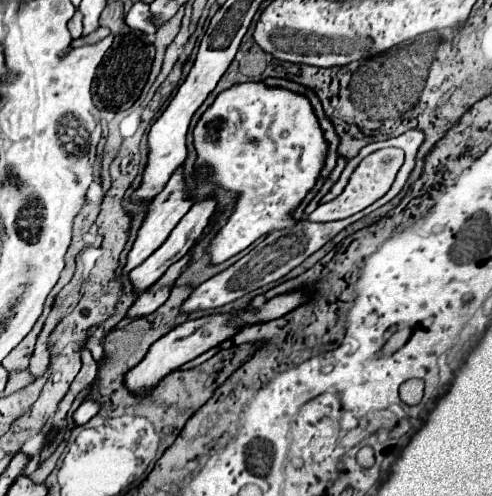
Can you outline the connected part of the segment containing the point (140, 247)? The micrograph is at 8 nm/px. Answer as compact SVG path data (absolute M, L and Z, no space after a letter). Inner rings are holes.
M180 167L180 169L170 177L170 181L168 181L168 185L162 189L162 193L158 193L158 195L154 197L154 201L150 203L148 213L146 213L146 217L144 217L140 229L138 229L136 241L134 241L130 253L128 253L126 265L124 265L124 269L122 269L122 275L128 275L128 273L130 273L134 267L138 267L146 257L150 257L150 255L168 239L168 235L172 233L172 229L174 229L174 227L178 225L178 221L188 213L190 207L192 207L192 203L190 203L190 199L188 199L186 193L184 193L184 177L182 177L182 167Z

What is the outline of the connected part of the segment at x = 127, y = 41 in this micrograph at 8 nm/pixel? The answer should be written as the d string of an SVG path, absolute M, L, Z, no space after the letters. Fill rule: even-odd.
M122 35L116 37L112 47L106 51L100 67L96 69L96 77L92 83L92 101L102 111L118 111L128 109L140 97L142 87L148 81L150 69L154 61L154 47L146 41L144 35Z

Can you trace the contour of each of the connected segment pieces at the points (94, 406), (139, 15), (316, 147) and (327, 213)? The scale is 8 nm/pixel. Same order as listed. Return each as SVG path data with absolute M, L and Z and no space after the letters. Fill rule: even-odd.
M84 401L76 411L74 411L74 415L72 415L72 419L74 419L74 423L76 425L84 425L84 423L88 423L96 413L98 413L98 403L96 401Z
M134 3L132 9L128 11L126 15L126 23L132 27L132 29L138 29L138 31L144 31L144 33L154 33L156 27L150 25L150 9L146 3Z
M264 81L236 83L204 111L192 135L196 147L194 179L236 193L232 215L204 251L210 255L210 265L228 261L258 237L298 223L294 211L316 185L328 155L328 141L304 93L270 87Z
M390 147L390 149L380 149L372 155L368 155L358 167L356 171L352 173L346 189L342 191L342 195L338 195L336 199L328 201L328 203L322 203L312 215L306 215L308 221L338 221L338 219L346 219L362 209L366 209L368 205L372 205L374 201L378 201L388 189L390 185L394 183L394 177L400 169L400 165L404 163L404 151L396 149L396 147Z

